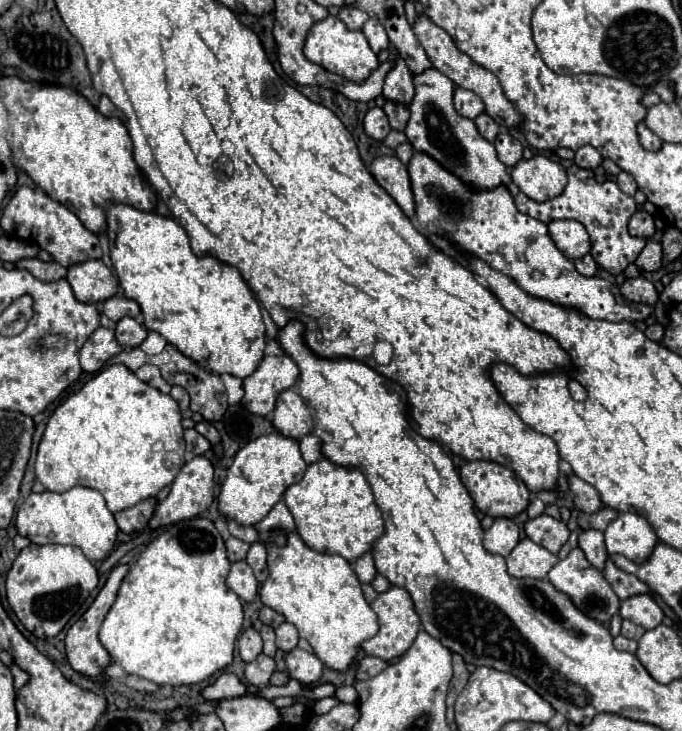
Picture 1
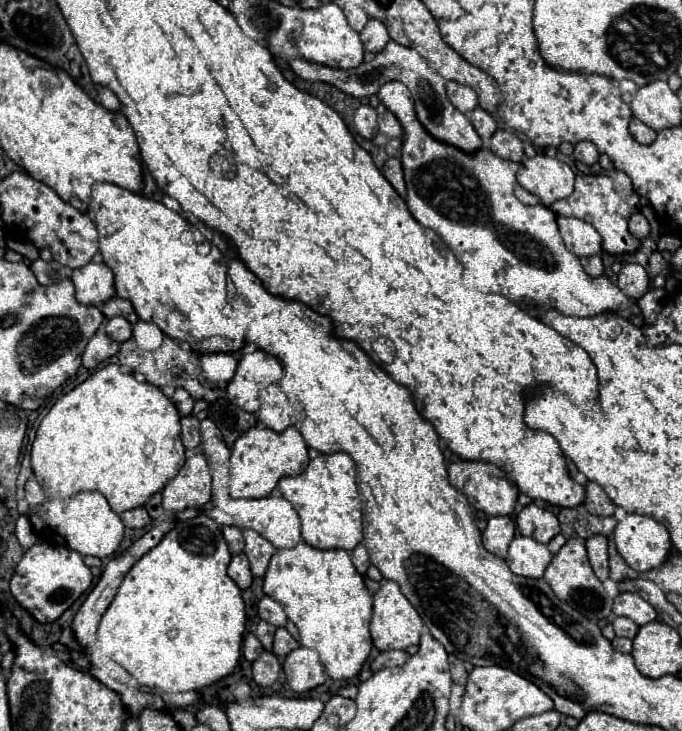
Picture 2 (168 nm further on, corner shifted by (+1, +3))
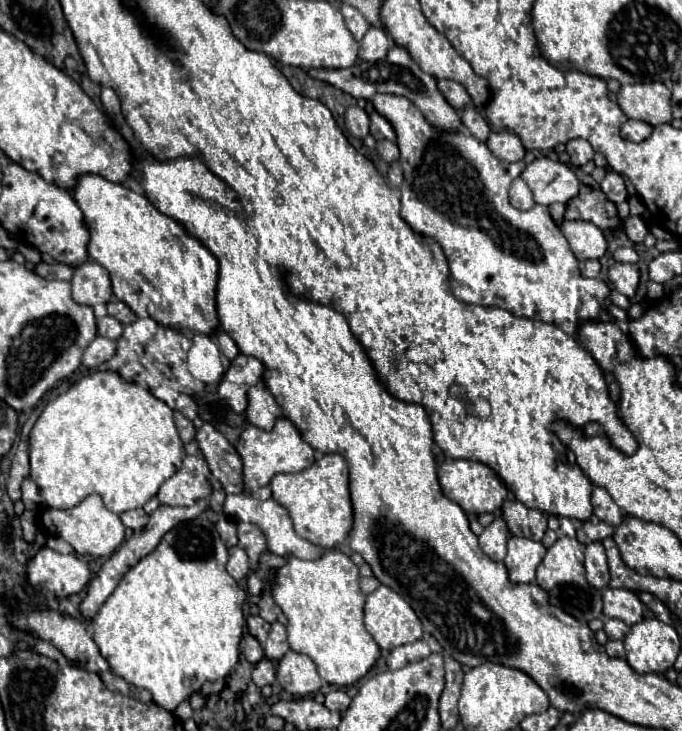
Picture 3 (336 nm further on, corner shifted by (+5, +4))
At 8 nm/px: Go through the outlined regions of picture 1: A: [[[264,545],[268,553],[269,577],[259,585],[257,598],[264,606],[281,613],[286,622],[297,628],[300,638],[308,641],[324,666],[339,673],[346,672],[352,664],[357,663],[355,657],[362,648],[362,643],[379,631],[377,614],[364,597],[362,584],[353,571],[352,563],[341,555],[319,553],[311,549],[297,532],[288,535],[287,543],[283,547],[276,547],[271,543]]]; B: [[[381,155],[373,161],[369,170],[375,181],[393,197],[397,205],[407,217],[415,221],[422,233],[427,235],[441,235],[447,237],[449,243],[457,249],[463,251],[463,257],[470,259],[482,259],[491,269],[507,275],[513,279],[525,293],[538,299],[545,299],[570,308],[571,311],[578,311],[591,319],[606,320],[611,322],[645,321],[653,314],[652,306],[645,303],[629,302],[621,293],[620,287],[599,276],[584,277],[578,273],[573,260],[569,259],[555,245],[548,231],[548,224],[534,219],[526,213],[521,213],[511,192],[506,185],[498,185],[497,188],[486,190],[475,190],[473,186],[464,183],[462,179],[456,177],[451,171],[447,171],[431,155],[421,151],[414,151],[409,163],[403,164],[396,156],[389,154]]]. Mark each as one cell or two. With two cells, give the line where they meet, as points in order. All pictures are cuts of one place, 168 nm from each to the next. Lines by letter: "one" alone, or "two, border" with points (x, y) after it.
A: one
B: two, border (406, 164), (414, 202), (413, 218)

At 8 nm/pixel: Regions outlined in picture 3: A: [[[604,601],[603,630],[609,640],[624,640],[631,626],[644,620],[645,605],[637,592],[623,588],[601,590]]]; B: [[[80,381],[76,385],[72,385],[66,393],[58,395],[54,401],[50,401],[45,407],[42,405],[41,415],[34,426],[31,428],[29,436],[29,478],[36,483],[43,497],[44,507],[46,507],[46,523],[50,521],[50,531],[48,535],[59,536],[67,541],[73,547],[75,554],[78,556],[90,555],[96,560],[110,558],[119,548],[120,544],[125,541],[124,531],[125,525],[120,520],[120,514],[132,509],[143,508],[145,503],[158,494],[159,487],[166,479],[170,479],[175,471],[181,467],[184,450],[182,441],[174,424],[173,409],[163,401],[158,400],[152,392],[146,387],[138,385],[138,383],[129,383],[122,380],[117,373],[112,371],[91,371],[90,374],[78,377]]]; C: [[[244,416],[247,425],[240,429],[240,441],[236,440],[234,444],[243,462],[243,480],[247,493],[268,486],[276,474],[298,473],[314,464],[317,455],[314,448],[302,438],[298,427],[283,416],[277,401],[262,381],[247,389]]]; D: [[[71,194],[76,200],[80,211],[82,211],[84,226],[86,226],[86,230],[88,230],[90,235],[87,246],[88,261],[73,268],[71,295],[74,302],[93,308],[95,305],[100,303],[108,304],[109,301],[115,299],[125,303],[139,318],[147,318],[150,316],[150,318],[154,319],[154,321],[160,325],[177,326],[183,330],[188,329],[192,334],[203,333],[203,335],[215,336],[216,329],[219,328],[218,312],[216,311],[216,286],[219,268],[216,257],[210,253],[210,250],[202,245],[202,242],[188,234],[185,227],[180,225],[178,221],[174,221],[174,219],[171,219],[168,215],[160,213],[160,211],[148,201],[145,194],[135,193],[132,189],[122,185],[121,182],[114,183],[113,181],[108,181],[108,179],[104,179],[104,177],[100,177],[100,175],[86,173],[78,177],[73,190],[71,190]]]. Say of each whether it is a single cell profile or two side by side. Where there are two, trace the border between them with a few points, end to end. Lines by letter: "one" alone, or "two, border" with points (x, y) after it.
A: two, border (604, 617), (619, 618), (630, 626)
B: two, border (46, 509), (70, 508), (86, 496), (96, 493), (103, 504), (118, 515)
C: two, border (283, 416), (269, 430), (264, 430), (250, 423), (247, 424)
D: two, border (88, 261), (97, 262), (107, 272), (114, 298)

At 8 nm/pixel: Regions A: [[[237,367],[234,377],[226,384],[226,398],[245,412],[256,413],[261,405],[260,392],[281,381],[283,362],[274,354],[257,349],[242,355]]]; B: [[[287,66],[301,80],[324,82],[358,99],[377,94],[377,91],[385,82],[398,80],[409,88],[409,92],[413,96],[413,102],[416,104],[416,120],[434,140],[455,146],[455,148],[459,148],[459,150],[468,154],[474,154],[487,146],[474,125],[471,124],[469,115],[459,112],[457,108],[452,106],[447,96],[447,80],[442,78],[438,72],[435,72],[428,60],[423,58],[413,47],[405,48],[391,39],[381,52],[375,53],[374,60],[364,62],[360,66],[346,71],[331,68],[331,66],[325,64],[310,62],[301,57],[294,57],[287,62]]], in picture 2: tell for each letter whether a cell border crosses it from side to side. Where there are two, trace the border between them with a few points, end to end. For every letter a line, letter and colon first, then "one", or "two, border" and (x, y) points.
A: one
B: one

